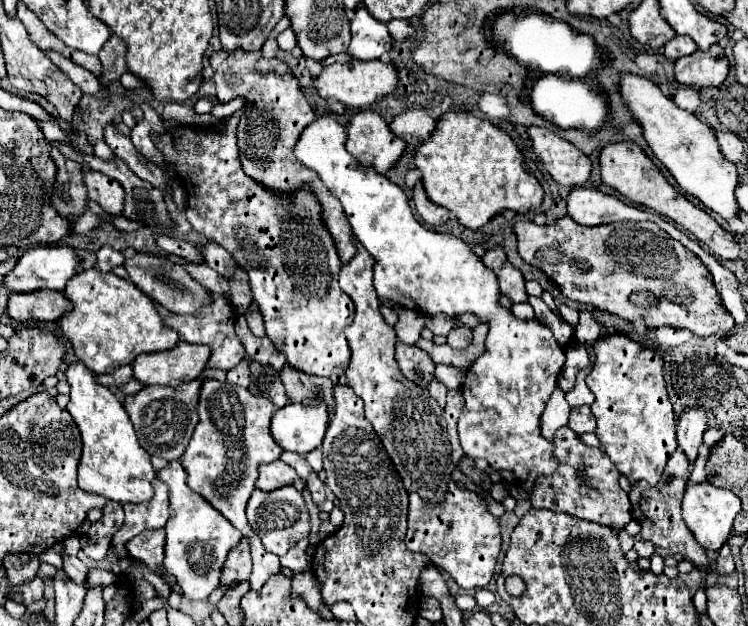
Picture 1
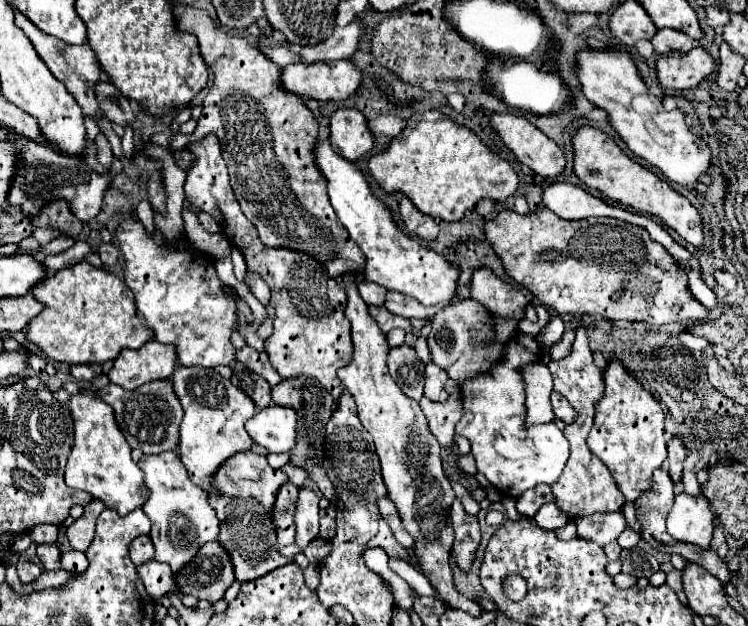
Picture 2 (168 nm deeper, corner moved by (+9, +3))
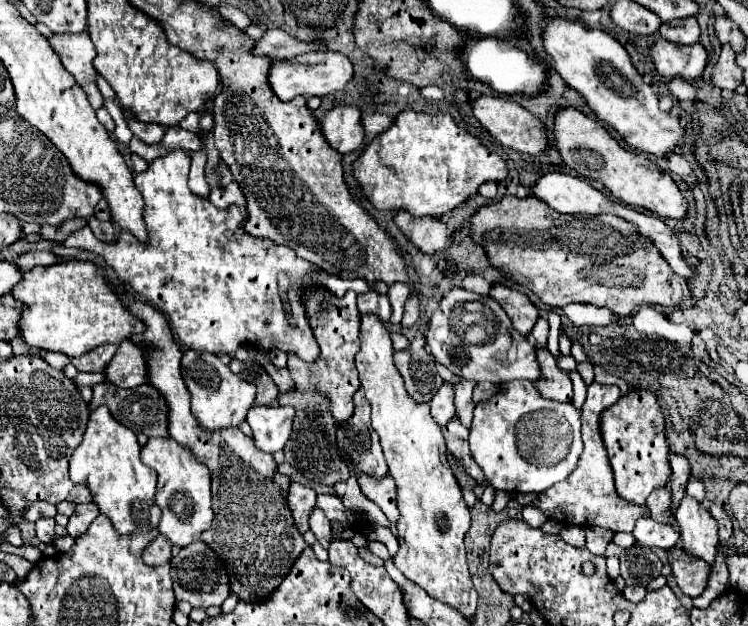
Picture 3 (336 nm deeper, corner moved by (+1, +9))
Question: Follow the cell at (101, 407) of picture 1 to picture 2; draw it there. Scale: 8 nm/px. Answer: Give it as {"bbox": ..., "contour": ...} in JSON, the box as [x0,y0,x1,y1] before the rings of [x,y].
{"bbox":[65,389,147,515],"contour":[[[87,389],[71,395],[67,407],[75,423],[75,441],[65,467],[65,483],[73,489],[91,493],[107,507],[117,509],[119,515],[127,515],[141,507],[147,501],[143,471],[139,471],[139,465],[131,459],[131,447],[119,431],[111,407],[107,407],[107,403],[103,403],[97,393]]]}

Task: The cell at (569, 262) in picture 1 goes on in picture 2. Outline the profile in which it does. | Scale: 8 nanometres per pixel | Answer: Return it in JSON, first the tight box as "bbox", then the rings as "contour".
{"bbox":[485,209,709,325],"contour":[[[539,209],[527,215],[519,215],[515,211],[501,211],[497,215],[497,219],[487,221],[485,225],[485,235],[487,239],[493,243],[495,253],[503,259],[503,265],[507,269],[507,273],[521,283],[525,289],[529,289],[537,301],[541,301],[543,305],[549,305],[549,309],[553,307],[559,315],[565,313],[589,313],[595,317],[603,317],[603,319],[623,319],[623,321],[643,321],[649,325],[665,325],[665,323],[693,323],[693,321],[701,321],[709,317],[709,309],[703,307],[693,295],[691,291],[687,291],[687,271],[683,271],[681,267],[675,267],[675,259],[671,259],[671,255],[667,255],[667,251],[663,251],[663,247],[659,247],[659,243],[655,243],[647,231],[643,231],[643,227],[639,225],[631,225],[619,219],[609,219],[609,217],[589,217],[589,219],[581,219],[581,221],[565,221],[561,217],[557,217],[553,211],[549,209]]]}

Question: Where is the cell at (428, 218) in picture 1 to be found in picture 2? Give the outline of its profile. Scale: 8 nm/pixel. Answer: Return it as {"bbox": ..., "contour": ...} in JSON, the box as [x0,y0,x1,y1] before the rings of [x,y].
{"bbox":[399,197,439,239],"contour":[[[407,197],[401,199],[399,203],[399,209],[401,209],[401,219],[405,221],[405,227],[407,231],[415,233],[417,237],[421,239],[435,239],[437,233],[439,233],[439,225],[435,223],[435,219],[431,219],[431,215],[423,215],[419,213],[419,209],[415,205],[411,205],[411,201]]]}

